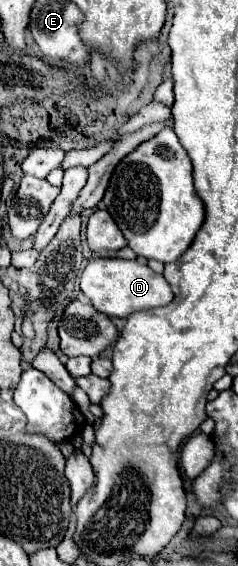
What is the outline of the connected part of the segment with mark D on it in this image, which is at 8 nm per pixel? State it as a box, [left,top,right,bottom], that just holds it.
[80,258,174,318]

